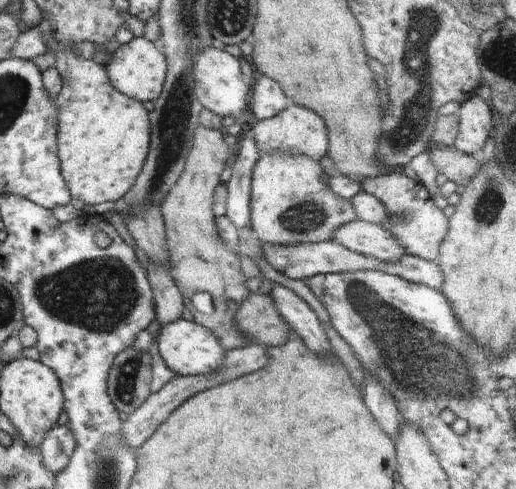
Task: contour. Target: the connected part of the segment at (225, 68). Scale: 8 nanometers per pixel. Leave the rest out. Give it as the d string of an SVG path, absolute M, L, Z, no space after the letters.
M213 44L196 52L191 61L191 72L198 101L220 119L234 116L239 121L242 111L250 105L246 101L250 80L242 74L239 60L226 52L222 46Z

